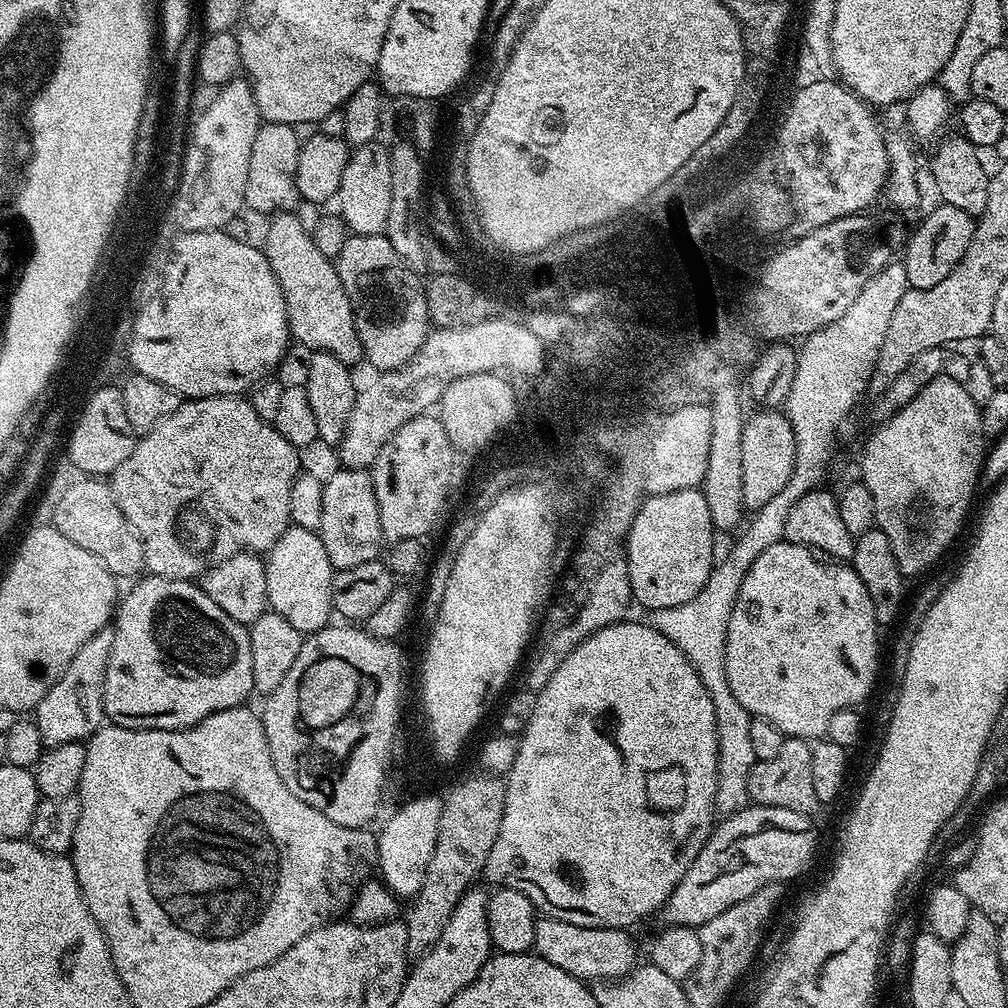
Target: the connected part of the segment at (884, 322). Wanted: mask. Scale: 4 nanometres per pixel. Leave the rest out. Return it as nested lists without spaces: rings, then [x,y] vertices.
[[[893,262],[866,282],[854,306],[850,306],[838,322],[830,322],[830,326],[803,341],[804,349],[801,347],[796,357],[794,382],[786,401],[786,415],[794,430],[796,443],[796,465],[790,482],[782,486],[782,490],[766,502],[766,506],[755,509],[753,516],[756,517],[748,525],[743,525],[744,533],[733,542],[732,549],[713,563],[702,590],[698,590],[690,602],[682,602],[682,606],[653,608],[647,613],[648,625],[658,630],[658,634],[666,634],[666,638],[670,638],[670,642],[686,654],[698,678],[702,678],[702,686],[706,686],[706,694],[710,694],[710,702],[714,702],[718,734],[718,774],[714,794],[717,817],[732,816],[749,807],[748,779],[757,761],[750,739],[753,716],[742,702],[738,702],[738,698],[734,698],[734,690],[730,690],[730,682],[726,682],[726,630],[730,626],[730,610],[734,610],[738,590],[750,566],[754,566],[754,558],[758,558],[762,550],[770,550],[770,546],[784,540],[786,514],[790,514],[790,506],[823,481],[820,479],[836,448],[836,431],[859,402],[864,388],[866,392],[869,387],[882,350],[882,338],[886,338],[886,329],[890,326],[890,317],[908,289],[903,263]]]

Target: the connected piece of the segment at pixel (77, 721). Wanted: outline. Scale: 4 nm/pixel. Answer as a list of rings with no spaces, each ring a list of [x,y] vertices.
[[[112,628],[98,630],[94,638],[89,638],[82,645],[82,650],[70,658],[70,666],[50,686],[40,703],[34,709],[34,719],[42,734],[45,748],[66,746],[87,741],[105,723],[104,683],[106,682],[106,666],[110,662],[110,650],[114,642]]]

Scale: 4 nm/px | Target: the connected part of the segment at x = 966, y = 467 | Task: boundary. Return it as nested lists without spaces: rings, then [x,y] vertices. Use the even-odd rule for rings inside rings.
[[[941,374],[909,404],[902,406],[898,414],[883,421],[864,448],[858,476],[874,498],[875,527],[890,538],[890,550],[894,550],[894,558],[898,558],[898,566],[905,577],[912,578],[926,571],[951,546],[952,539],[960,532],[960,523],[978,487],[986,457],[986,437],[982,430],[980,410],[981,405],[970,398],[960,380],[951,380],[948,374]]]

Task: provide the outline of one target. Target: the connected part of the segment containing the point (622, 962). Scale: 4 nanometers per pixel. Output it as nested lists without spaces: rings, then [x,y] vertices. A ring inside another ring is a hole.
[[[541,915],[537,919],[534,926],[534,952],[535,955],[541,956],[546,962],[550,962],[550,966],[556,966],[558,970],[566,970],[566,974],[575,976],[576,979],[585,982],[603,982],[605,980],[619,980],[628,975],[633,968],[637,967],[638,959],[636,960],[636,944],[628,937],[629,933],[623,928],[587,928],[586,926],[574,926],[574,922],[562,922],[553,916]]]

